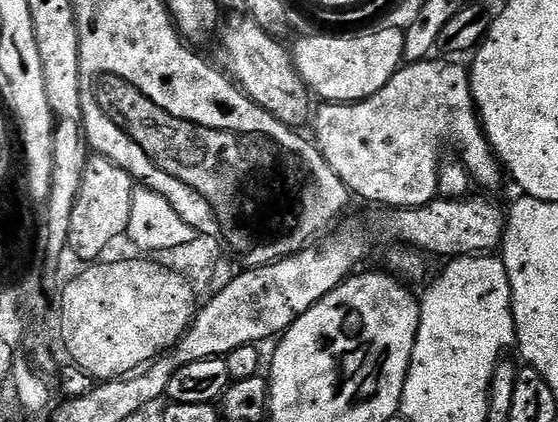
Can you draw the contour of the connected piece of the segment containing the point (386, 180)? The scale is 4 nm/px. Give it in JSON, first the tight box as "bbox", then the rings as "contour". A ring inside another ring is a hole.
{"bbox":[314,58,504,209],"contour":[[[433,58],[415,59],[410,62],[407,68],[402,68],[389,81],[388,79],[383,83],[382,89],[376,94],[372,94],[363,100],[357,100],[355,104],[331,104],[329,102],[319,103],[317,106],[318,113],[314,116],[314,136],[316,147],[322,153],[322,157],[328,162],[328,166],[337,174],[341,180],[350,189],[355,197],[363,196],[366,200],[371,200],[374,204],[386,204],[387,209],[392,208],[419,208],[425,204],[430,203],[436,196],[436,177],[439,173],[440,159],[438,160],[438,148],[442,148],[445,144],[451,144],[456,151],[459,152],[460,161],[469,179],[479,184],[482,188],[494,188],[501,182],[502,176],[504,180],[504,169],[494,154],[494,149],[490,146],[490,141],[486,139],[480,117],[474,107],[474,96],[470,93],[470,74],[465,67],[461,68],[458,64],[453,64],[453,59],[440,58],[444,60],[432,60]]]}

